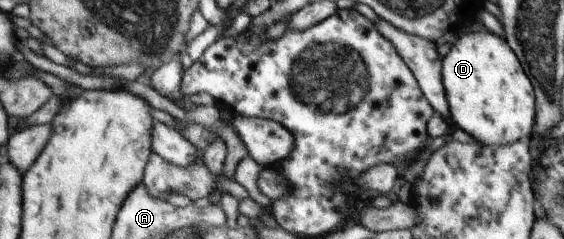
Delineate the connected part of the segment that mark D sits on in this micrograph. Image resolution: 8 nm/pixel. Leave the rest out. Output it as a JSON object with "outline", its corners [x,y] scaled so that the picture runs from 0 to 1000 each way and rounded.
{"outline":[[[865,130],[816,151],[785,243],[784,318],[800,527],[817,536],[855,607],[897,611],[943,561],[949,368],[897,163]]]}

